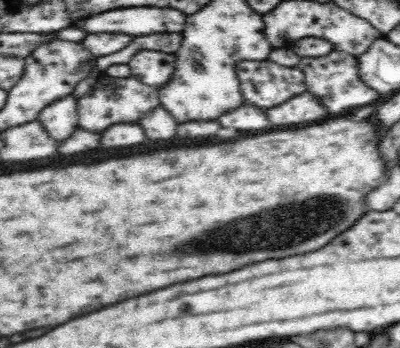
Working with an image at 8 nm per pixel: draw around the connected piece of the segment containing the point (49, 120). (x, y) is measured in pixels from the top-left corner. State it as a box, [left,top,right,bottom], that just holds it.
[40,96,78,142]

